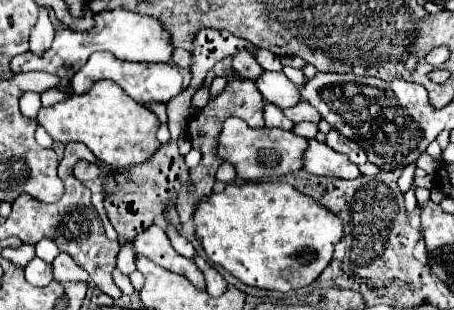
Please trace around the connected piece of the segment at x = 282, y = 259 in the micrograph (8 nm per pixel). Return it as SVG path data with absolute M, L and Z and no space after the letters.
M257 182L257 184L227 184L225 190L213 192L197 204L195 234L201 240L211 262L221 264L243 284L287 292L317 280L323 268L333 258L333 246L343 236L343 224L335 212L323 208L315 198L301 194L289 184Z

